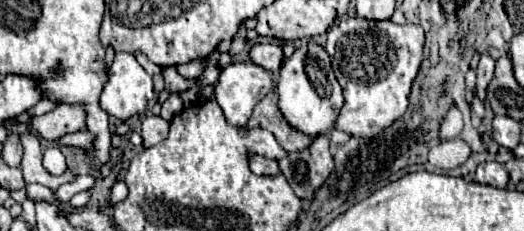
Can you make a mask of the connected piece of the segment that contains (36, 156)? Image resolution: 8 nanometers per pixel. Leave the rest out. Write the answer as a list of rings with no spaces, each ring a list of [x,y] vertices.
[[[27,131],[21,136],[20,140],[24,150],[20,169],[27,184],[33,184],[33,182],[37,182],[37,184],[47,184],[47,186],[55,192],[61,184],[73,182],[75,178],[79,178],[73,170],[67,170],[67,172],[61,174],[61,176],[51,176],[51,174],[47,174],[45,168],[42,166],[43,155],[39,138]]]

